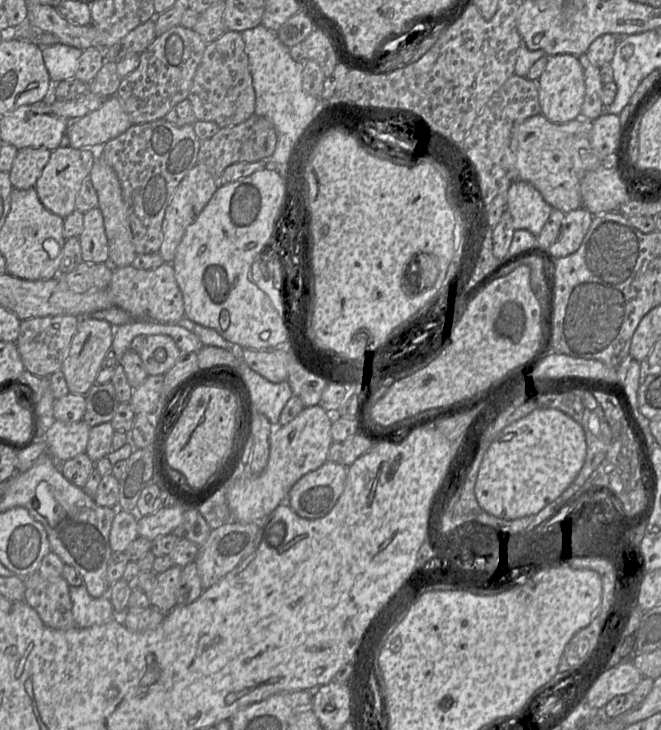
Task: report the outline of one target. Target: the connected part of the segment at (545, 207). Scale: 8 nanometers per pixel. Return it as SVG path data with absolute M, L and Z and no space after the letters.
M514 180L507 192L507 211L512 216L515 230L528 230L538 237L553 208L532 184Z

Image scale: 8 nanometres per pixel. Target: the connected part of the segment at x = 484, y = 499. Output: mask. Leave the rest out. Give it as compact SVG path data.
M537 408L505 427L494 439L481 462L475 484L480 507L507 520L537 514L555 501L575 480L587 453L583 427L553 408Z

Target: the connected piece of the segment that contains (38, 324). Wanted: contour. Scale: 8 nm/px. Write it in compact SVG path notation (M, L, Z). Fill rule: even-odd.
M72 315L34 317L22 320L16 345L25 370L41 378L49 378L61 369L69 346L77 332L80 318Z

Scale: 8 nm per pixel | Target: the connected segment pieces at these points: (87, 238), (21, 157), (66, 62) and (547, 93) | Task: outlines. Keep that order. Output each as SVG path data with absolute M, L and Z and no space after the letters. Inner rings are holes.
M98 207L84 213L83 231L78 238L83 261L110 263L103 215Z
M47 148L19 150L9 171L13 189L35 187L38 178L50 159L51 152Z
M63 43L41 48L45 67L52 80L52 88L53 84L75 78L78 61L83 52L81 49Z
M556 54L548 58L547 64L536 81L541 113L553 123L567 123L581 117L585 96L585 78L579 56Z

